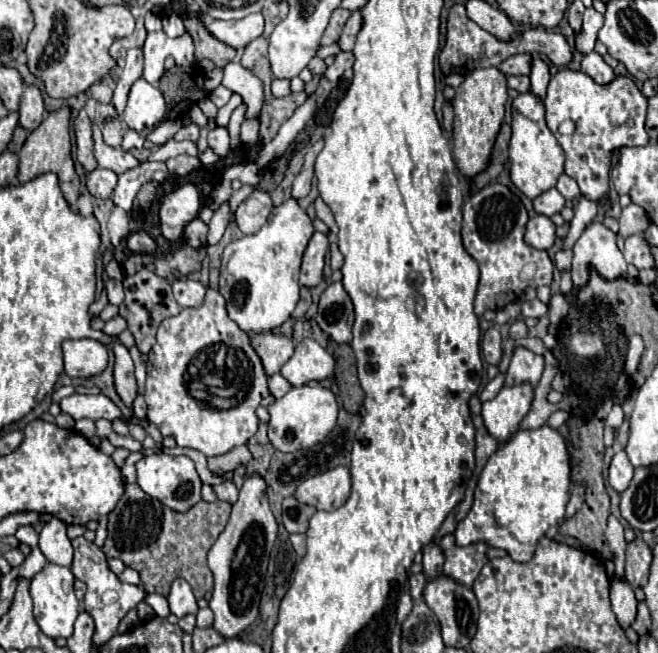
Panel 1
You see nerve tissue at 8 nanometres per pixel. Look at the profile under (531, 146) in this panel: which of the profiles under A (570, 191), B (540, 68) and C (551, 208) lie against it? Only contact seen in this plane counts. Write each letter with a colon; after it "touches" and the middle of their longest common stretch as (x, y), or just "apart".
A: touches (558, 178)
B: touches (536, 95)
C: touches (542, 192)

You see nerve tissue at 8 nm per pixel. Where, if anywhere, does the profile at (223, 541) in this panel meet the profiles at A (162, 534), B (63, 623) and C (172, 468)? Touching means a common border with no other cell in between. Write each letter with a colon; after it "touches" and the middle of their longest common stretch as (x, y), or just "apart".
A: touches (212, 545)
B: apart
C: apart

